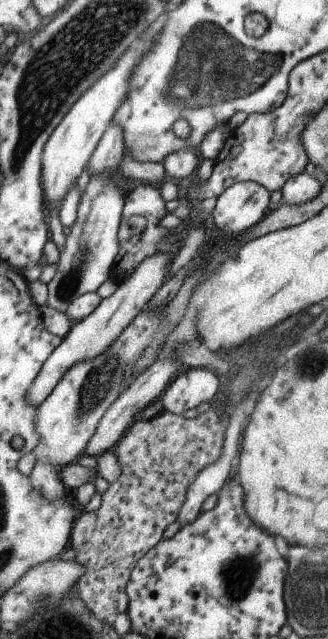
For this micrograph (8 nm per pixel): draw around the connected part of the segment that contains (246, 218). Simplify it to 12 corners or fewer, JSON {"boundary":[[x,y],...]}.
{"boundary":[[254,180],[217,198],[214,226],[243,233],[269,212],[270,193]]}

